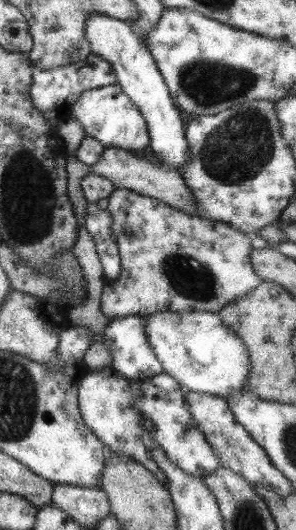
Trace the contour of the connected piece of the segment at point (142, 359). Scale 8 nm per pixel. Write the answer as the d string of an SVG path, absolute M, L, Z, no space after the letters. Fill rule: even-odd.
M141 316L110 318L110 322L104 330L105 344L110 347L112 356L110 370L126 377L128 380L150 382L162 391L179 389L179 383L163 372L161 363L155 358L153 349L149 346L143 330L143 321L145 319Z

